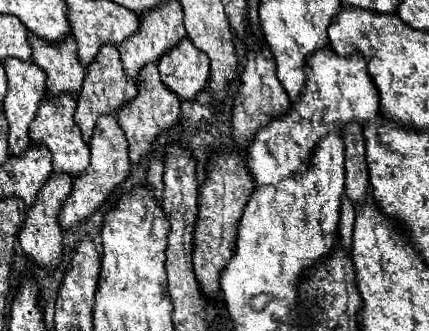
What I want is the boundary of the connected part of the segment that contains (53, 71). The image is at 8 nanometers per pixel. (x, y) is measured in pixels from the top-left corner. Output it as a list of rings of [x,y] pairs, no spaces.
[[[29,34],[27,40],[33,50],[33,62],[47,74],[47,96],[53,98],[65,92],[77,96],[83,86],[85,68],[79,64],[75,38],[67,34],[61,42],[49,42]]]

